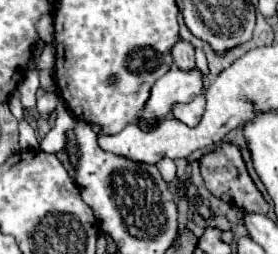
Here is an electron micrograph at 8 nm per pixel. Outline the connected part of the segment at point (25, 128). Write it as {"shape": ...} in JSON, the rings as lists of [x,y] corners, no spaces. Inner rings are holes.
{"shape":[[[25,118],[19,120],[19,134],[21,134],[21,138],[19,138],[21,150],[37,150],[37,148],[39,148],[37,134],[35,134],[35,130],[29,126],[29,122],[25,122]]]}

